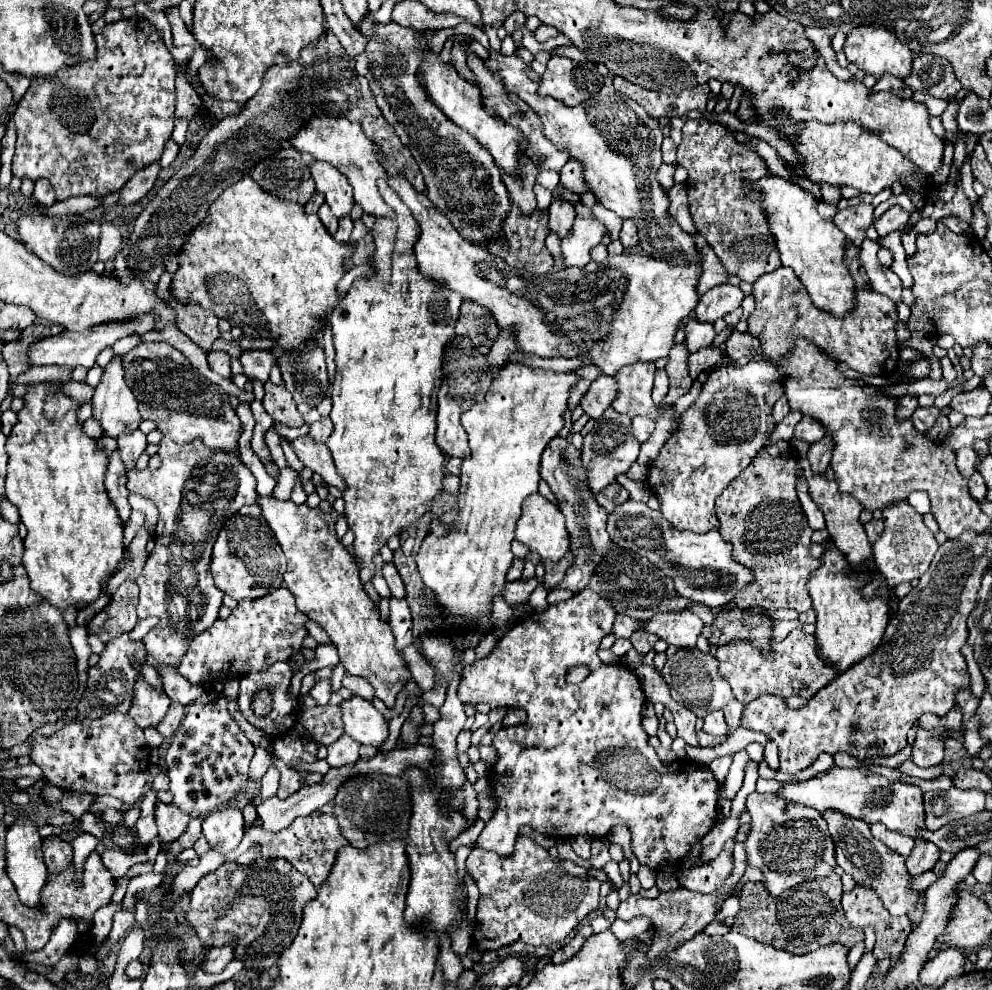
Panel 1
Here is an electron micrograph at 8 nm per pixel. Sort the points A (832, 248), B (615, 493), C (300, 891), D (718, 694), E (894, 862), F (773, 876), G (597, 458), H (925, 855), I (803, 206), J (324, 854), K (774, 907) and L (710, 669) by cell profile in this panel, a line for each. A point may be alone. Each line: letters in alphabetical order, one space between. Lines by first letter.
A I
B
C
D L
E
F
G
H
J
K

